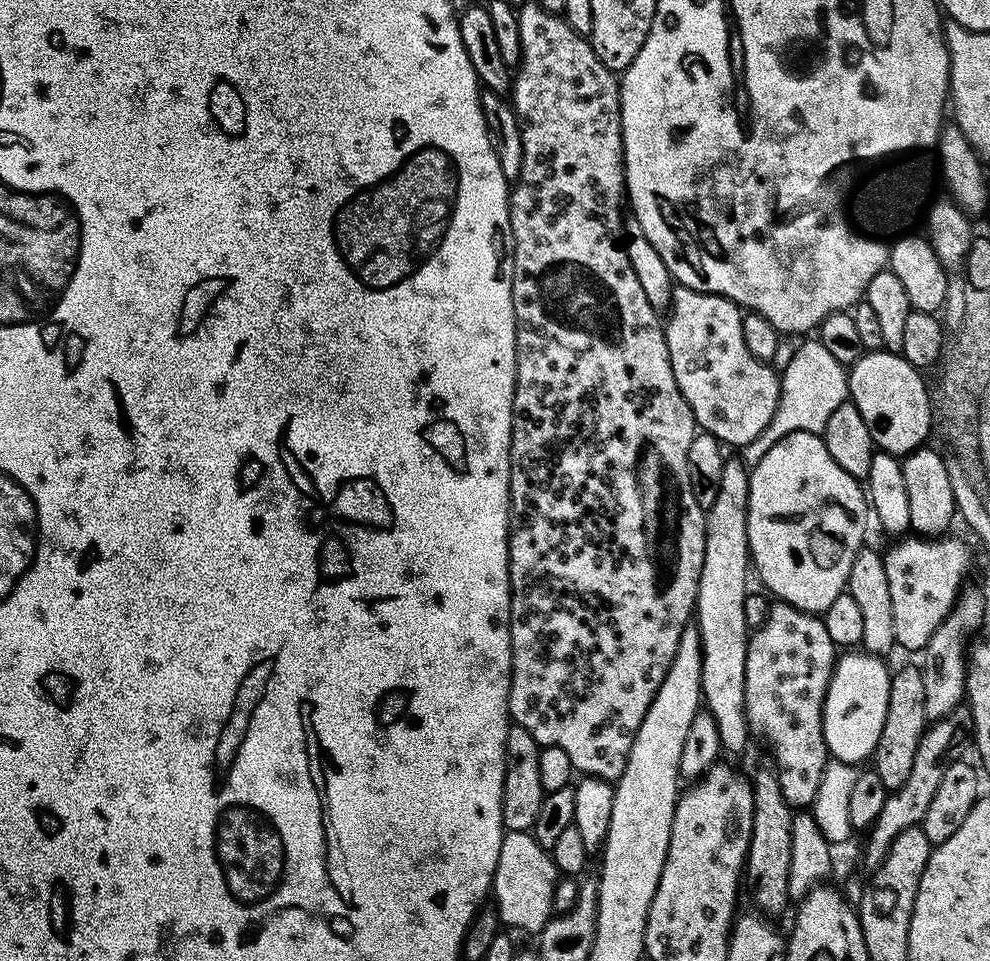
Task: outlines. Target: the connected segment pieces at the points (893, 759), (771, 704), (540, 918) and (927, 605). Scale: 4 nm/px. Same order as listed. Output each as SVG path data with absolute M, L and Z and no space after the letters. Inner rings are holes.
M919 667L895 669L891 673L889 705L886 707L882 734L879 735L876 750L870 757L871 763L876 763L873 764L874 770L878 778L882 778L882 786L895 790L904 785L906 778L910 778L910 770L914 767L914 754L918 754L918 742L922 742L929 724Z
M769 603L765 621L748 638L744 667L744 717L748 719L749 729L768 742L772 756L776 759L774 767L782 794L796 810L804 810L811 805L818 794L823 772L830 763L823 732L823 706L837 657L838 647L831 640L823 619L817 613L803 612L793 604ZM763 712L768 712L768 720L760 717Z
M505 831L504 841L500 847L500 857L494 877L496 904L500 907L498 916L509 924L516 934L538 934L545 922L553 915L552 895L556 892L556 884L550 877L544 876L553 867L552 857L540 847L536 837L526 832Z
M908 534L883 553L886 582L890 582L890 606L894 609L894 638L908 652L923 653L965 587L964 579L972 568L972 552L952 535L925 538Z

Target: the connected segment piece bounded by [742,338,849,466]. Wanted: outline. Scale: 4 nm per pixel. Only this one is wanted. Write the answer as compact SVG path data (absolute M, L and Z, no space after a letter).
M808 338L803 342L797 343L794 358L790 358L790 366L780 376L780 397L778 406L774 410L774 418L754 438L754 442L743 445L742 459L745 465L751 466L756 464L770 446L774 446L782 438L786 438L795 432L815 432L823 433L826 421L829 420L830 414L838 410L849 399L848 395L848 373L849 369L826 350L826 346L820 344L819 339Z

